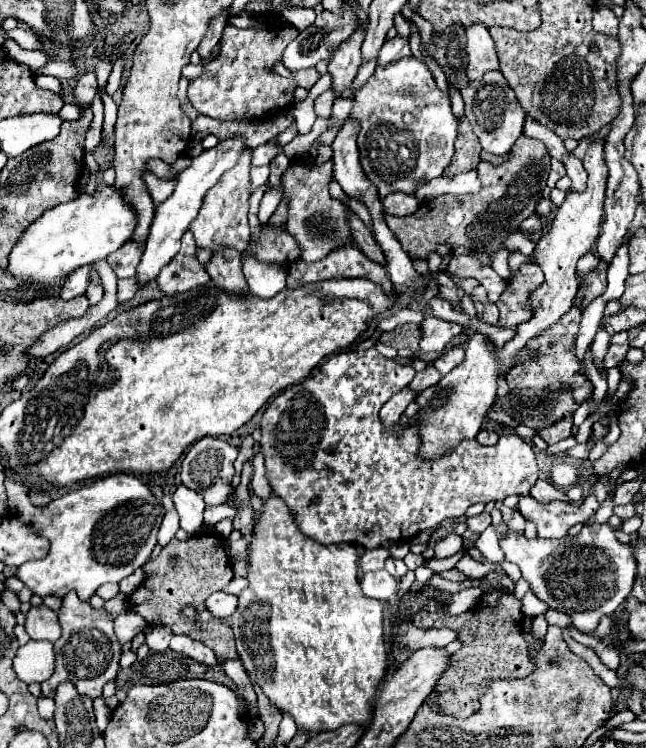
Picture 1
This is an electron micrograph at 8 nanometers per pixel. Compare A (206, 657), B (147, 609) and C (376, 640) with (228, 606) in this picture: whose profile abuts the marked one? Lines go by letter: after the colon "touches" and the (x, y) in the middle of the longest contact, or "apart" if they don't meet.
A: apart
B: touches (207, 609)
C: touches (234, 610)

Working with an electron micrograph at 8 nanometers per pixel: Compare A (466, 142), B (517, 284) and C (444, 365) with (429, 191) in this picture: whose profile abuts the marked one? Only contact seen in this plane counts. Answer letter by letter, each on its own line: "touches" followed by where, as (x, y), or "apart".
A: touches (466, 171)
B: apart
C: apart

